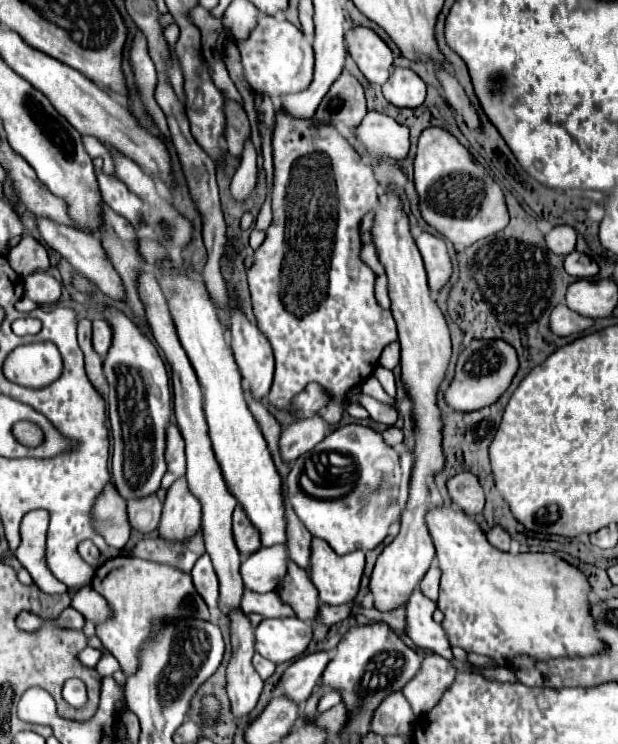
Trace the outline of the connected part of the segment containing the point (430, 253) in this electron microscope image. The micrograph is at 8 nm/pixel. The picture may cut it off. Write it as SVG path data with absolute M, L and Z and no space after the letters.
M422 232L416 238L416 244L424 258L428 286L430 286L430 290L438 292L448 282L448 278L452 274L452 264L450 264L448 252L446 252L446 244L438 236L428 234L428 232Z

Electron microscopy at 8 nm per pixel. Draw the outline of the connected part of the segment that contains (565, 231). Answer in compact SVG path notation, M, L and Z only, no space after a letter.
M554 226L546 234L546 244L554 254L570 254L576 246L576 232L570 226Z

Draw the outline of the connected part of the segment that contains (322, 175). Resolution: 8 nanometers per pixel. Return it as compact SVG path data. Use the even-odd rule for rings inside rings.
M276 114L272 146L272 224L248 268L254 316L260 332L270 340L276 358L276 374L268 400L274 408L290 412L294 396L316 380L330 396L330 402L318 416L328 424L338 424L344 414L346 392L370 378L382 350L398 340L392 314L382 310L374 298L376 276L358 260L362 246L358 226L362 216L378 200L378 184L372 168L362 162L360 154L336 128L310 128L310 120L286 120L286 116Z

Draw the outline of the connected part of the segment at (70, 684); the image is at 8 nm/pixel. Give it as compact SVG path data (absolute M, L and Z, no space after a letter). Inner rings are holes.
M70 678L66 684L64 684L64 690L62 690L62 696L64 700L72 706L72 708L81 709L87 702L87 693L85 693L85 685L78 678Z

